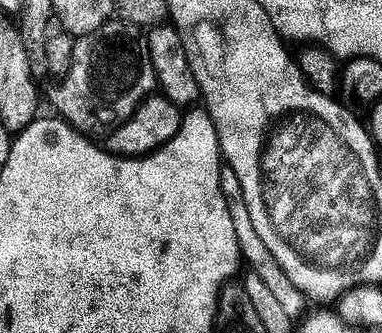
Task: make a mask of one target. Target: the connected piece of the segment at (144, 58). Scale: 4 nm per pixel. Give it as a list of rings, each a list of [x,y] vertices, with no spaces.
[[[107,34],[103,43],[82,41],[75,46],[70,72],[51,93],[59,116],[87,137],[109,136],[118,124],[130,119],[138,106],[159,90],[158,73],[150,56],[150,44],[130,35]]]

